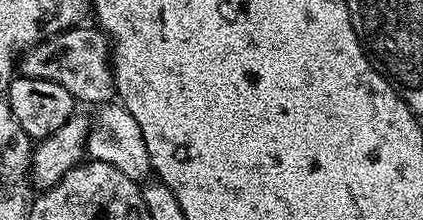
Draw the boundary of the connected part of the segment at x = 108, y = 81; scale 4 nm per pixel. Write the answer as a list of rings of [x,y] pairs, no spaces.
[[[76,26],[42,40],[23,53],[17,64],[20,76],[41,78],[45,82],[57,82],[65,86],[80,105],[102,106],[115,96],[115,74],[111,70],[109,41],[98,27]]]

